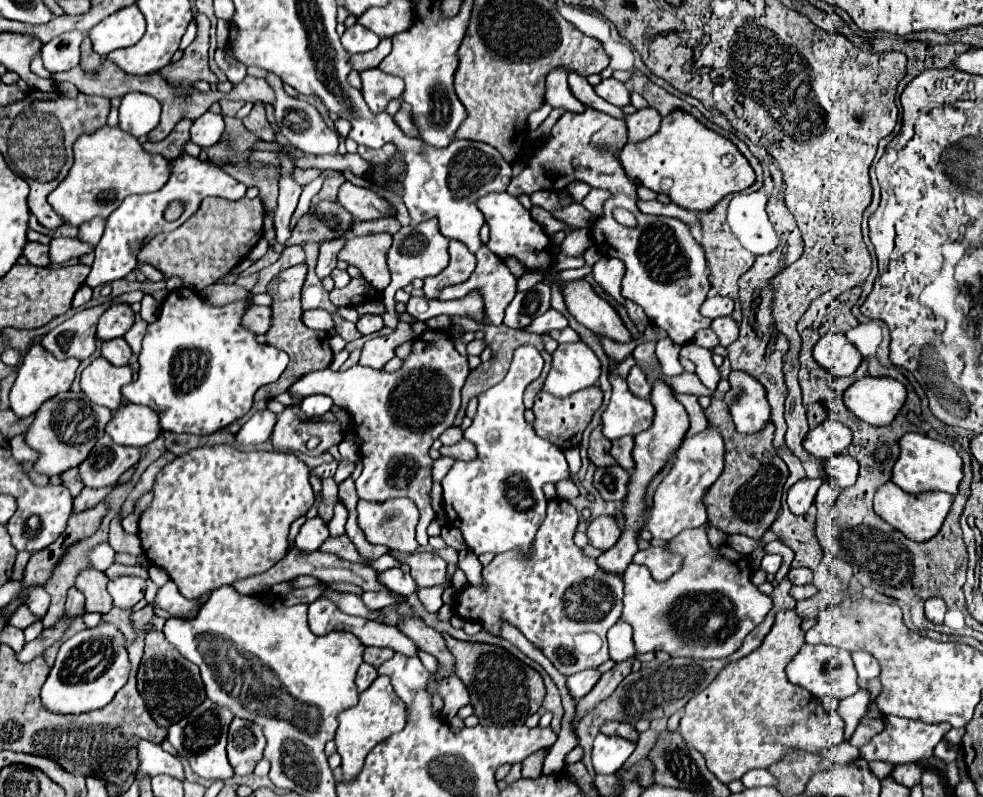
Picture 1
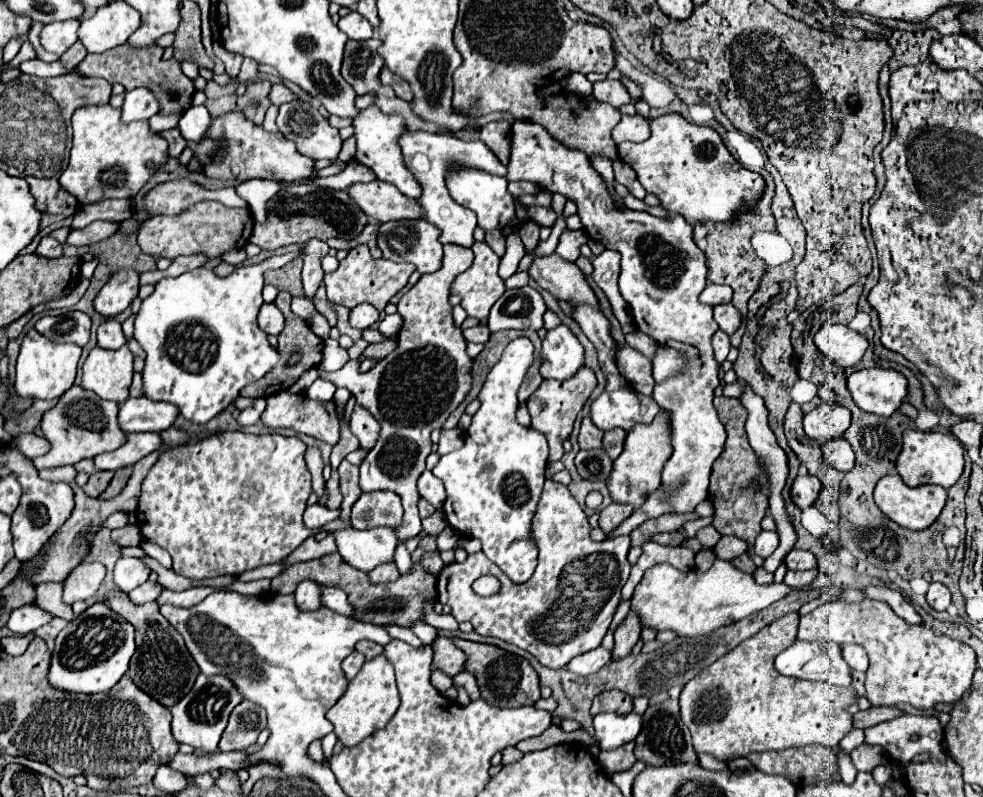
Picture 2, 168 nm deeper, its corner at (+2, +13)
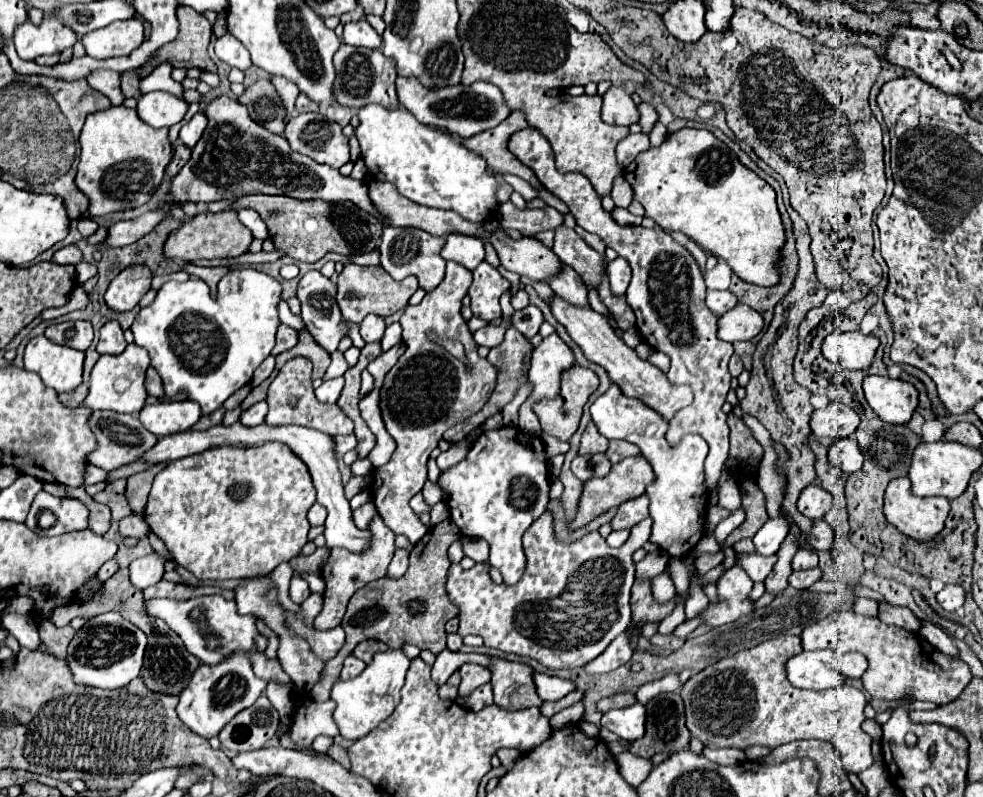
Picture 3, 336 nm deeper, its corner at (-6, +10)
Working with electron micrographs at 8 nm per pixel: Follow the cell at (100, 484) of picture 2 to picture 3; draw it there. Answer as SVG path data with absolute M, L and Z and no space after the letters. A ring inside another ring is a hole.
M114 480L106 484L106 488L98 494L94 494L94 500L100 504L106 504L112 512L112 520L122 520L124 516L130 516L130 506L124 498L126 480Z

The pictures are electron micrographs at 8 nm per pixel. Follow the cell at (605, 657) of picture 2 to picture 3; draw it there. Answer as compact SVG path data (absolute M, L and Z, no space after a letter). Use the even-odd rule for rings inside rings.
M620 634L614 638L614 642L608 646L608 650L604 650L604 654L600 654L600 658L594 658L592 662L588 662L586 672L588 674L602 674L602 672L610 672L616 670L618 666L630 662L632 658L632 646L630 646L630 638L628 634Z

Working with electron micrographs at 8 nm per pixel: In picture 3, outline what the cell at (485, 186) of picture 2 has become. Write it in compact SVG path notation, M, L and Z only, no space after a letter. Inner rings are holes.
M368 104L358 108L360 126L356 138L362 148L362 158L368 166L368 174L376 180L392 182L402 196L412 202L454 210L470 222L484 222L494 216L498 202L494 192L498 188L496 176L488 172L486 162L468 150L460 138L450 136L434 126L420 124L406 108L386 108L380 104Z

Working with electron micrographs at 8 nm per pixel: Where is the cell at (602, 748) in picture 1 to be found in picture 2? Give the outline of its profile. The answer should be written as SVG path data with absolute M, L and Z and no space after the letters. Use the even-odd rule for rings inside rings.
M600 713L594 717L596 741L602 751L618 749L636 739L642 729L642 717L636 713L628 715L614 715L614 713Z

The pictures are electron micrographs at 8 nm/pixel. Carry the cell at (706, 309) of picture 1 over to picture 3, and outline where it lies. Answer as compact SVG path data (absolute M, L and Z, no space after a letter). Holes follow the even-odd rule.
M708 290L708 296L706 296L706 306L716 314L724 314L728 310L732 310L734 306L738 304L736 296L730 292L730 290Z

